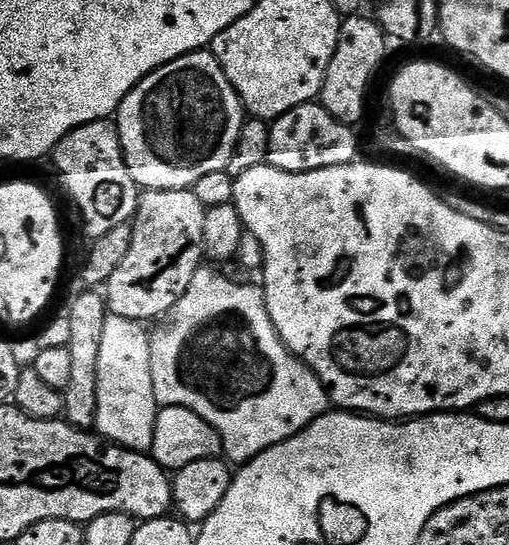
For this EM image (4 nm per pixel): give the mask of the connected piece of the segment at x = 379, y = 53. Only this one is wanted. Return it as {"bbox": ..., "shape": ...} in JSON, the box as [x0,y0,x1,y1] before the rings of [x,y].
{"bbox":[319,16,387,127],"shape":[[[349,16],[342,21],[335,56],[331,56],[331,64],[327,68],[319,99],[321,105],[327,108],[327,112],[335,116],[335,120],[351,127],[356,127],[357,121],[365,114],[365,97],[369,94],[369,81],[376,76],[377,69],[385,58],[385,42],[387,43],[385,29],[376,17],[361,17]]]}

